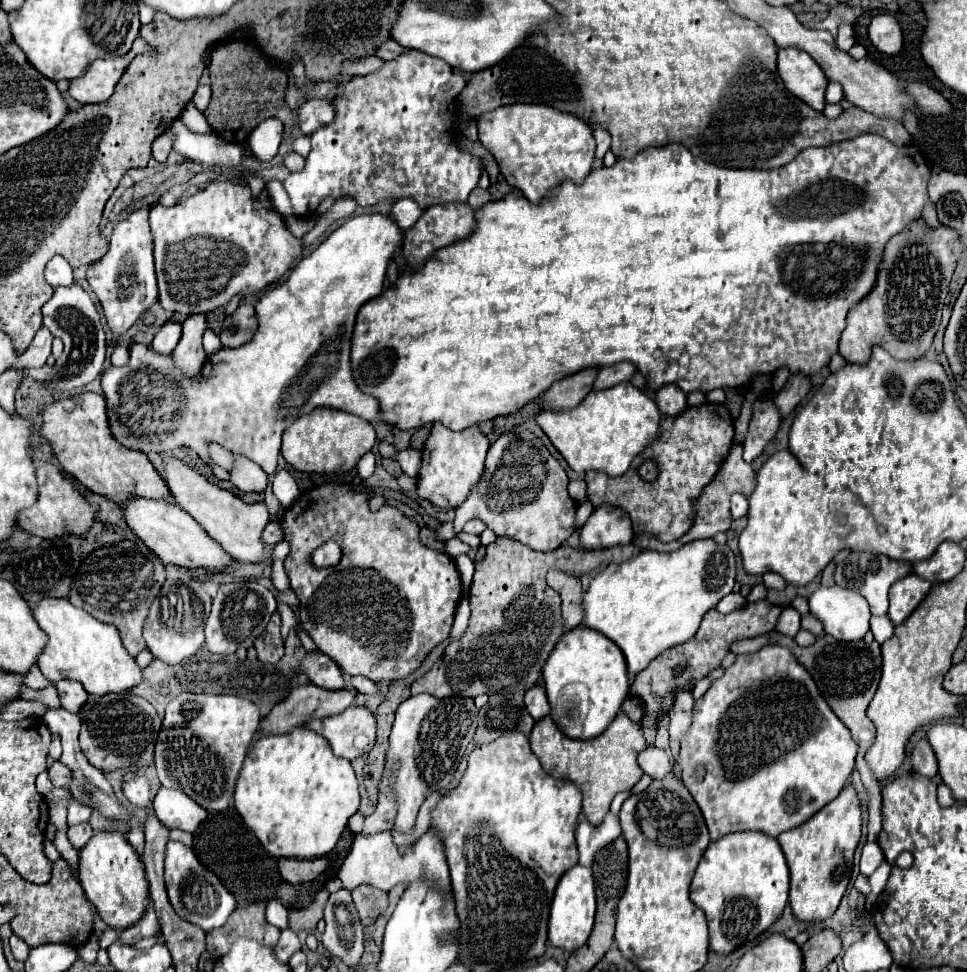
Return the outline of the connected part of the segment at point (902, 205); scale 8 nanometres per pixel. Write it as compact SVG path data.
M860 134L852 140L844 140L844 142L836 142L832 146L822 146L822 148L808 148L804 152L800 152L796 156L796 160L788 162L786 166L780 166L780 168L772 168L772 170L758 170L758 168L746 168L746 170L734 170L734 168L722 168L722 166L716 166L716 164L710 164L706 160L700 160L696 156L690 154L690 150L682 144L666 144L666 146L660 146L660 148L646 148L642 150L636 158L632 160L618 160L612 168L594 168L590 172L590 176L584 180L582 186L576 186L576 184L570 184L570 182L564 182L560 184L556 190L552 190L548 194L546 200L542 200L542 204L534 206L530 204L524 196L506 196L502 200L496 200L496 202L488 202L484 208L480 208L476 212L476 220L478 220L478 226L474 230L474 234L466 240L460 240L448 248L442 248L442 250L436 250L432 254L432 258L422 264L416 272L404 272L396 286L386 290L384 294L380 294L378 298L372 298L370 302L366 302L362 308L360 308L360 316L356 318L356 326L354 326L354 334L352 334L352 370L354 370L354 378L356 378L356 384L360 386L362 392L368 392L372 396L378 398L380 402L380 408L382 408L382 414L384 414L384 420L388 420L390 424L402 428L402 430L410 430L410 428L418 428L418 426L424 426L424 424L430 424L430 422L442 422L444 426L448 426L450 430L464 430L468 426L474 426L478 422L484 422L484 420L494 420L496 416L504 416L504 414L512 414L512 412L518 412L524 404L532 402L540 392L548 390L552 386L552 382L556 380L562 380L570 374L576 374L584 368L598 368L598 366L612 366L616 362L632 362L636 366L636 370L640 374L646 376L646 388L656 392L660 390L662 386L668 386L668 384L674 384L678 388L682 388L682 392L690 394L690 392L710 392L710 390L716 390L716 388L736 388L736 386L744 386L748 384L756 374L772 374L786 366L790 370L790 374L796 374L796 372L802 372L804 376L814 376L816 372L820 372L828 362L830 362L830 356L834 356L838 352L838 340L840 340L840 334L846 326L846 314L850 308L854 308L860 300L864 300L870 290L874 288L876 284L876 274L878 274L878 268L880 268L880 260L884 256L884 248L888 244L888 240L896 234L900 234L904 228L908 228L908 224L912 224L914 220L918 220L922 216L922 208L924 204L928 202L928 192L926 192L926 182L930 178L930 168L928 166L922 166L916 162L914 154L910 156L908 154L908 146L896 146L892 144L890 140L882 138L880 134Z

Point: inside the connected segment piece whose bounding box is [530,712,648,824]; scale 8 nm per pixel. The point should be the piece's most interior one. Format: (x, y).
(602, 767)

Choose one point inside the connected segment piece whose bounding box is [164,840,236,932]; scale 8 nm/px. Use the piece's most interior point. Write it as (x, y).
(197, 895)

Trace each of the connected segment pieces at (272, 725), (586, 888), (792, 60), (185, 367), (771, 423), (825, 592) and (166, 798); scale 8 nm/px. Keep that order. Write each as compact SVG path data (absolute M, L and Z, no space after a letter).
M306 684L306 686L298 686L294 688L288 698L284 698L280 704L276 704L272 708L272 712L262 720L262 734L274 734L274 732L290 732L292 728L296 726L302 726L308 718L326 718L326 716L336 716L340 712L344 712L346 708L350 708L354 704L358 696L358 690L356 688L342 688L342 690L326 690L326 688L320 688L316 684Z
M574 866L560 878L556 886L556 894L550 910L550 922L548 922L550 944L568 952L574 952L580 946L584 946L592 932L594 914L596 914L596 888L594 888L592 870L584 866Z
M784 48L778 50L778 74L784 80L786 88L804 100L810 108L822 110L824 108L824 92L828 86L828 78L824 70L798 48Z
M194 314L188 316L182 324L182 338L172 352L172 360L176 368L180 368L182 376L196 376L206 362L206 354L202 348L202 334L206 330L206 316Z
M772 400L757 401L754 404L754 416L750 420L750 428L744 440L744 462L752 464L766 444L774 438L776 430L780 426L780 414Z
M830 586L830 588L818 588L810 598L808 598L808 606L810 606L810 614L816 616L826 634L836 636L836 640L862 640L866 636L866 632L870 629L870 607L868 602L864 600L864 596L860 596L854 590L848 588L840 588L840 586Z
M176 788L158 790L154 798L154 812L166 828L178 828L184 832L194 832L206 818L206 810Z

